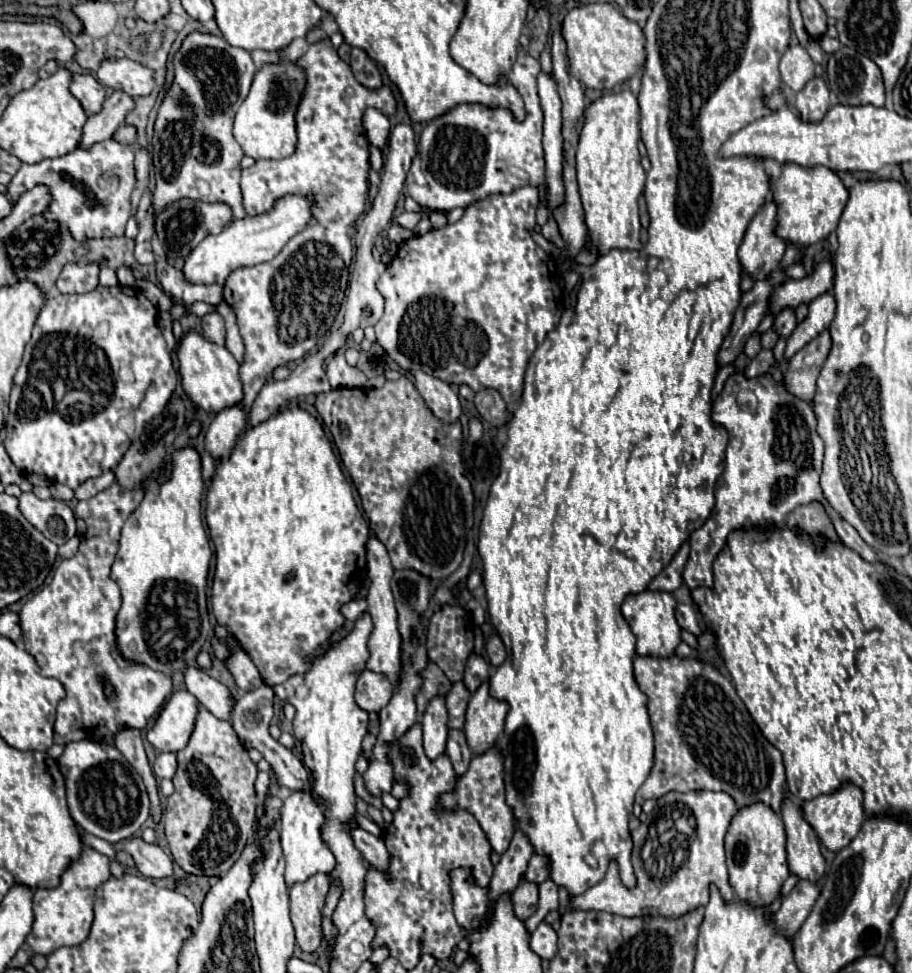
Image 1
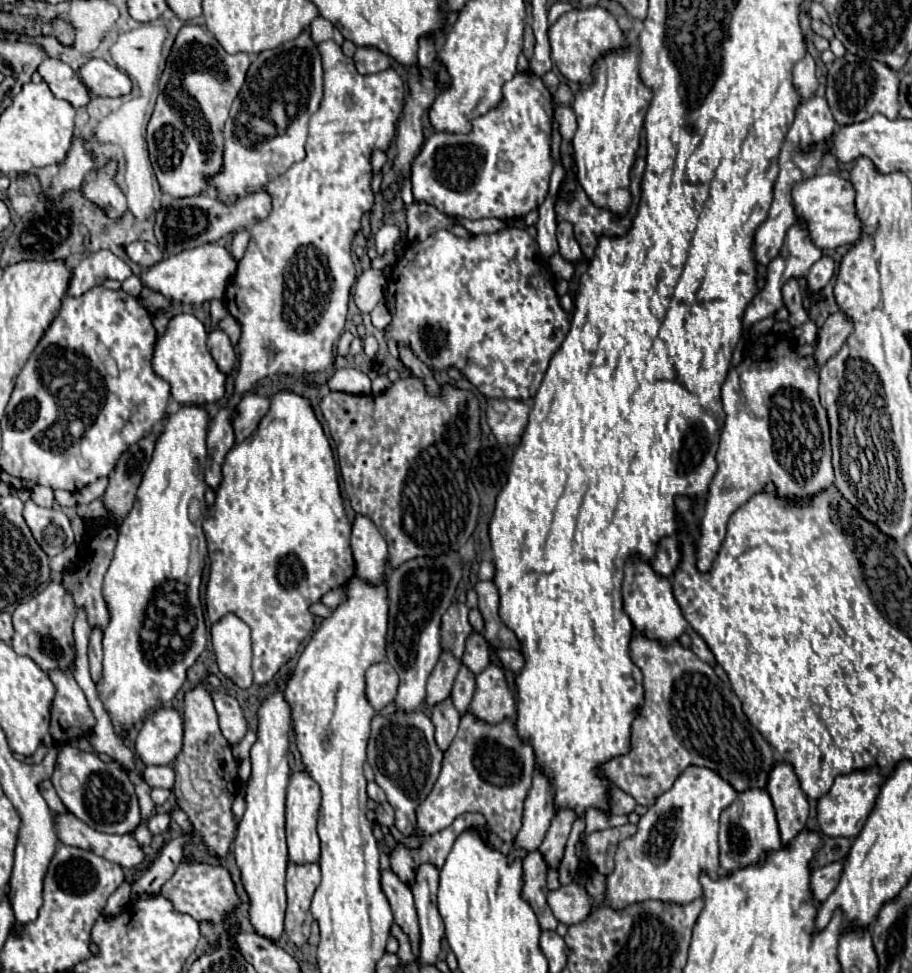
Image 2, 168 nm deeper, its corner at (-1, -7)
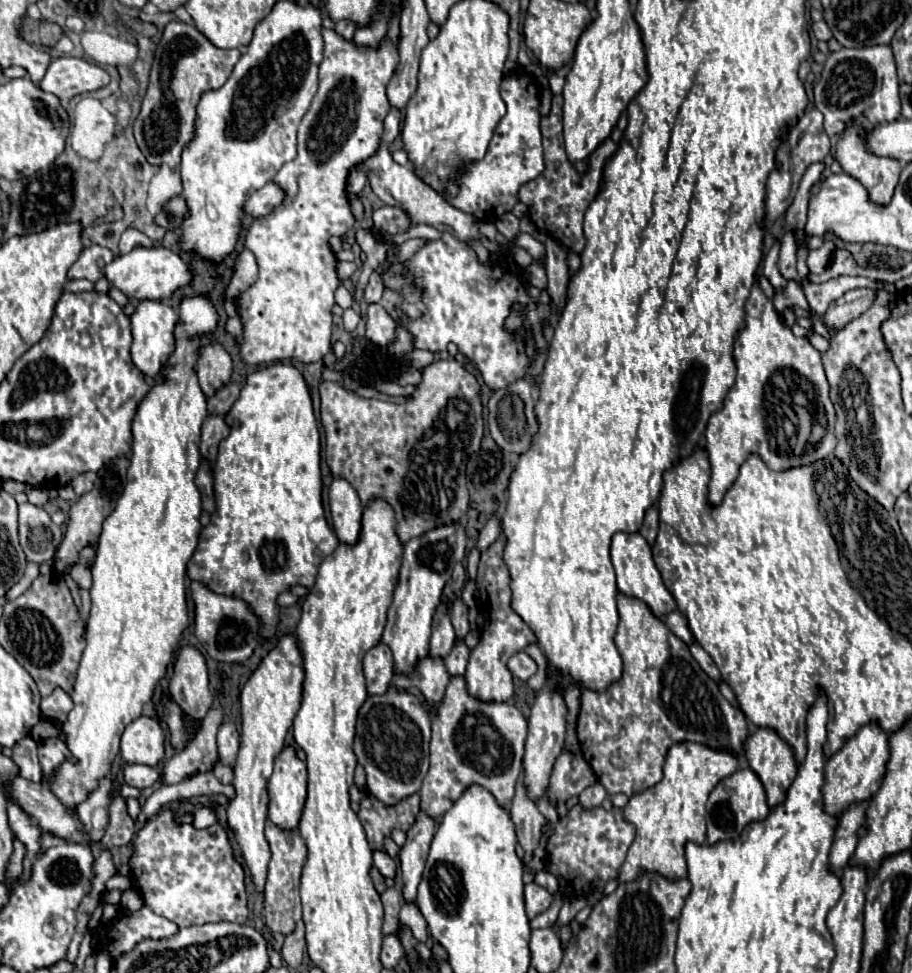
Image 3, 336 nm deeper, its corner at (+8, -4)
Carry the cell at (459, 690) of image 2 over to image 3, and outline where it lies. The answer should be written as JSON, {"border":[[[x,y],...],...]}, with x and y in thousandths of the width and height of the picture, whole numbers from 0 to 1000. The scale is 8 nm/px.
{"border":[[[500,659],[493,673],[487,677],[487,683],[489,683],[489,688],[496,696],[507,696],[509,694],[511,683],[513,683],[513,673],[515,673],[515,667],[507,659]]]}

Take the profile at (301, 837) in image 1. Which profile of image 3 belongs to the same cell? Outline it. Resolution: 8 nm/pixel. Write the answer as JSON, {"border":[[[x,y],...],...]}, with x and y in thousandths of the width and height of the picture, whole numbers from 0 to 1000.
{"border":[[[314,768],[300,784],[300,794],[294,803],[296,829],[294,842],[309,854],[322,854],[329,848],[329,834],[336,821],[336,786],[325,778],[320,768]]]}

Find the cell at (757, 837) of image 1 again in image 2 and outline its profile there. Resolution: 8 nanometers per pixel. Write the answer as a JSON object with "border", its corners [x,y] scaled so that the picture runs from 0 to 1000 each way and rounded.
{"border":[[[839,810],[810,814],[808,822],[791,835],[791,853],[788,853],[791,894],[799,898],[813,890],[830,886],[830,882],[837,882],[839,876],[854,872],[856,872],[856,859],[843,814]]]}

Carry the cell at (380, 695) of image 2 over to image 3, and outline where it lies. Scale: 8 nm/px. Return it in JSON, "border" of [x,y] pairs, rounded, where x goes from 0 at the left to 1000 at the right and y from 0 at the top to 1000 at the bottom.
{"border":[[[414,661],[399,673],[399,696],[404,714],[421,714],[425,710],[432,696],[432,679],[430,669],[421,661]]]}

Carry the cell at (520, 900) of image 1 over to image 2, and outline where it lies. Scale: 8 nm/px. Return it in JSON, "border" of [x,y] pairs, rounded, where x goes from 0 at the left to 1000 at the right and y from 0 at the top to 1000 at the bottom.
{"border":[[[591,874],[578,876],[573,882],[573,900],[576,900],[576,911],[573,911],[573,923],[580,925],[584,931],[593,956],[609,956],[611,954],[611,943],[600,931],[600,886]]]}

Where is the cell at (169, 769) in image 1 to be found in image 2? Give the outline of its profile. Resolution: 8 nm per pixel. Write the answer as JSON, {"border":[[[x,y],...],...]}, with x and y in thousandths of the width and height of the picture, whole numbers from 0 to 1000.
{"border":[[[161,787],[157,800],[166,810],[190,810],[192,793],[188,787]]]}

